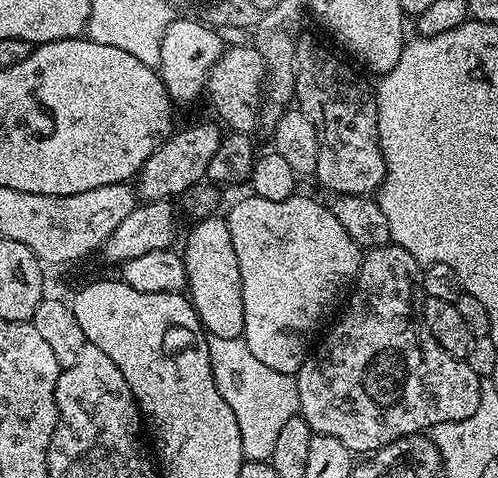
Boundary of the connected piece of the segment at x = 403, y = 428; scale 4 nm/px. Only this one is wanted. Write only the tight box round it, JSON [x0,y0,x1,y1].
[294,245,481,453]

